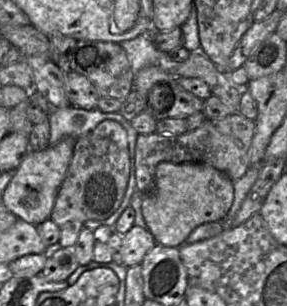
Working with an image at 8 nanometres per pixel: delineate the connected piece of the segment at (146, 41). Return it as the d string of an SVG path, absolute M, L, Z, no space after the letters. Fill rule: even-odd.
M150 33L140 34L119 44L125 50L134 74L150 65L159 65L165 71L173 66L173 62L167 58L165 52L156 48Z

